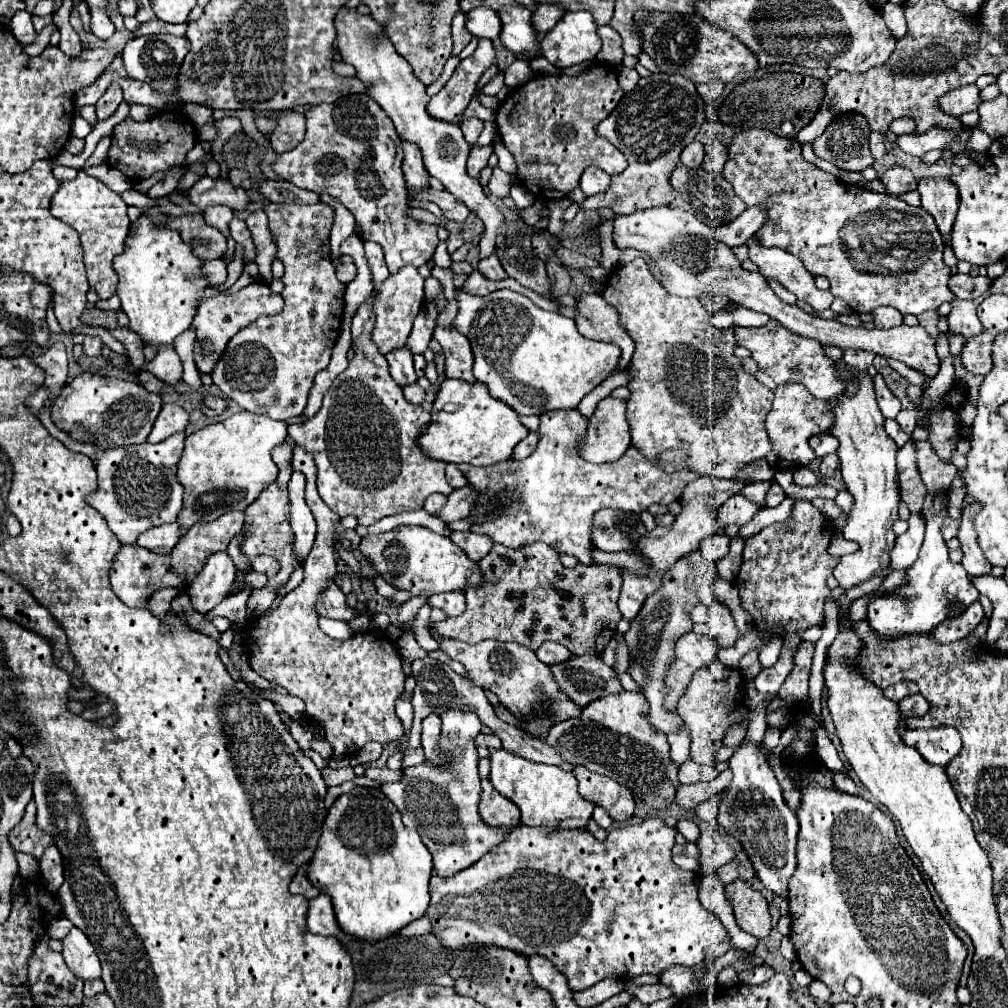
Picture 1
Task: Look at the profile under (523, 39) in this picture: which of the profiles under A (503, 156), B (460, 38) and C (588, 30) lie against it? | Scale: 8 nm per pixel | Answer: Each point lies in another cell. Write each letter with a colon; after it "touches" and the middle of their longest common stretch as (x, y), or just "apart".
A: apart
B: apart
C: touches (539, 48)

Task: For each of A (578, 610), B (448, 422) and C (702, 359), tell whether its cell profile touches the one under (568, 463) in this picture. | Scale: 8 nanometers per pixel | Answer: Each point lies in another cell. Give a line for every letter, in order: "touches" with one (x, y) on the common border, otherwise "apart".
A: touches (529, 544)
B: touches (484, 465)
C: touches (643, 454)

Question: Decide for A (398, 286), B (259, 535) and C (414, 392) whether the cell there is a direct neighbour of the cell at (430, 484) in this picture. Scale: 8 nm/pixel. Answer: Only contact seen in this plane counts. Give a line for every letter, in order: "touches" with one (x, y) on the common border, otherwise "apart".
A: touches (374, 319)
B: apart
C: touches (407, 399)

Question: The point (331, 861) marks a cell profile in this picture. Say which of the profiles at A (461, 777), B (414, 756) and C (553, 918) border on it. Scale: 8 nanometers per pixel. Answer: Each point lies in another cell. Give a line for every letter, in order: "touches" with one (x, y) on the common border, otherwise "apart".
A: touches (409, 828)
B: apart
C: touches (429, 894)

